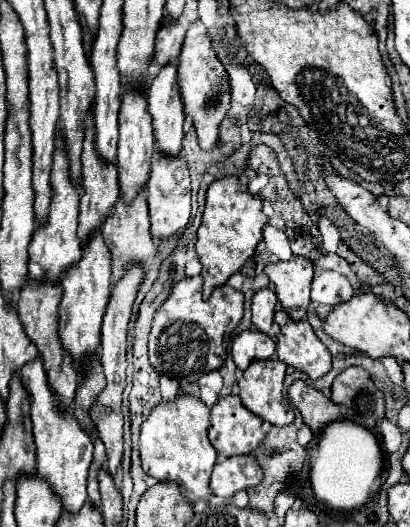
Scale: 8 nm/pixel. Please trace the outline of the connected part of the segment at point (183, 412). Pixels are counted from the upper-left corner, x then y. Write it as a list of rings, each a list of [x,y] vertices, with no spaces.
[[[176,396],[172,402],[160,402],[150,412],[140,432],[142,470],[156,482],[176,482],[182,496],[190,502],[212,498],[210,474],[218,454],[208,440],[208,416],[210,408],[206,408],[198,398]]]

